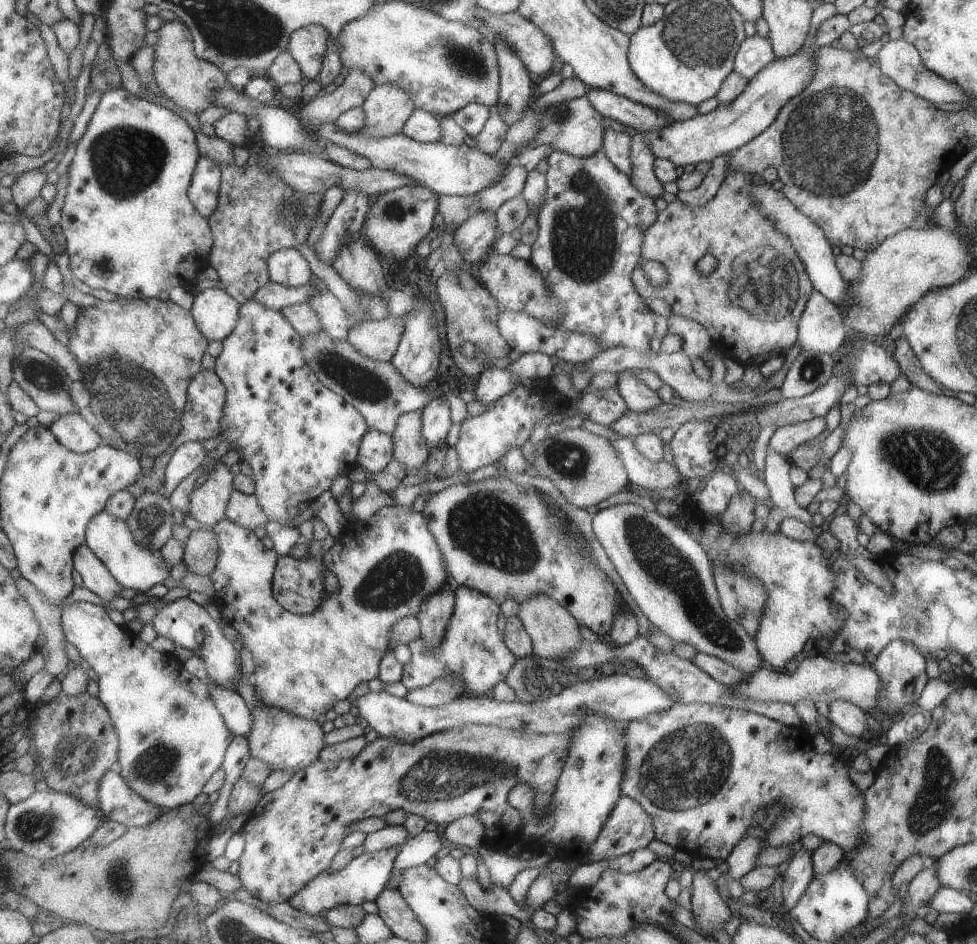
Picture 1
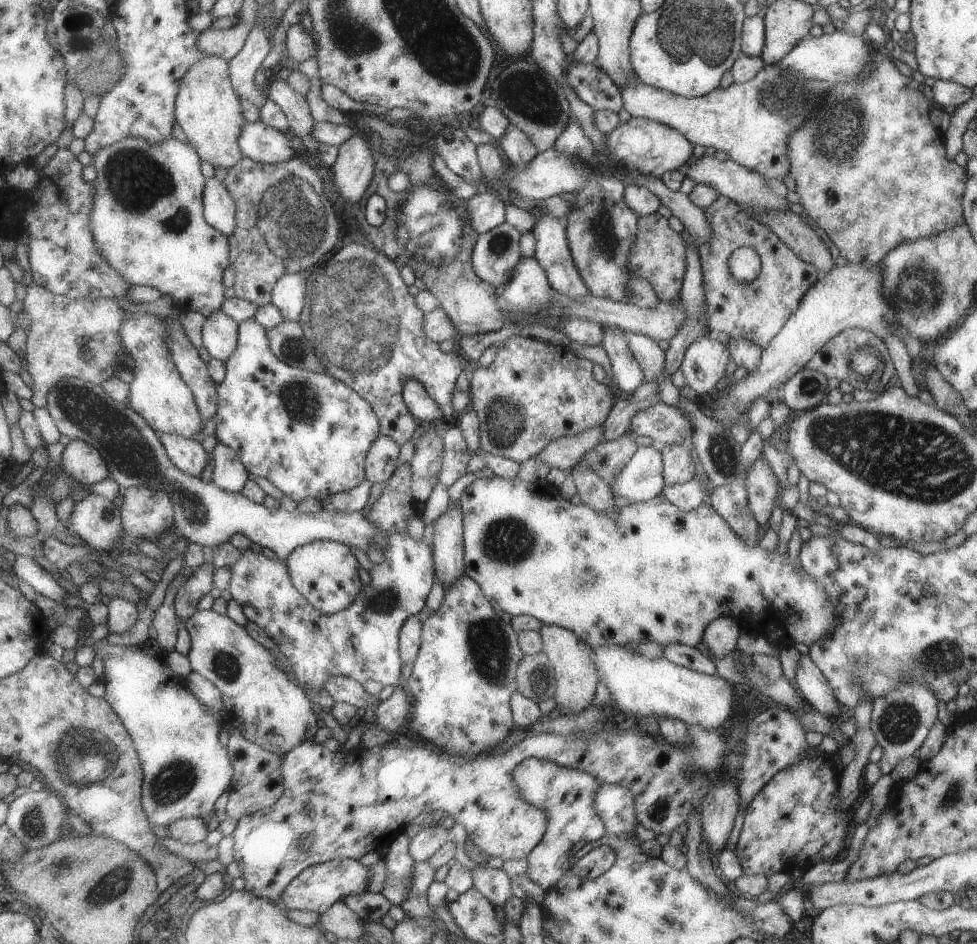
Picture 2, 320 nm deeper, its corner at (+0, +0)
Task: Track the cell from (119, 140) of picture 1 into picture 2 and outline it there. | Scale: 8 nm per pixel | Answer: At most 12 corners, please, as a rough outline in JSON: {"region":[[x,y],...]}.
{"region":[[190,141],[92,162],[91,228],[131,285],[209,317],[230,238]]}

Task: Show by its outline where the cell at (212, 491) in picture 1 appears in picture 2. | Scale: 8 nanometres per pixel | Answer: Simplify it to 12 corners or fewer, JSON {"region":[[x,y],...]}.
{"region":[[218,442],[212,481],[242,493],[250,472],[231,446]]}

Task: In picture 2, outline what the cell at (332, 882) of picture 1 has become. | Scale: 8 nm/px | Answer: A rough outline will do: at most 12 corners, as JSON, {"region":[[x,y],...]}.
{"region":[[334,859],[309,866],[283,890],[287,910],[320,915],[367,891],[369,868]]}

